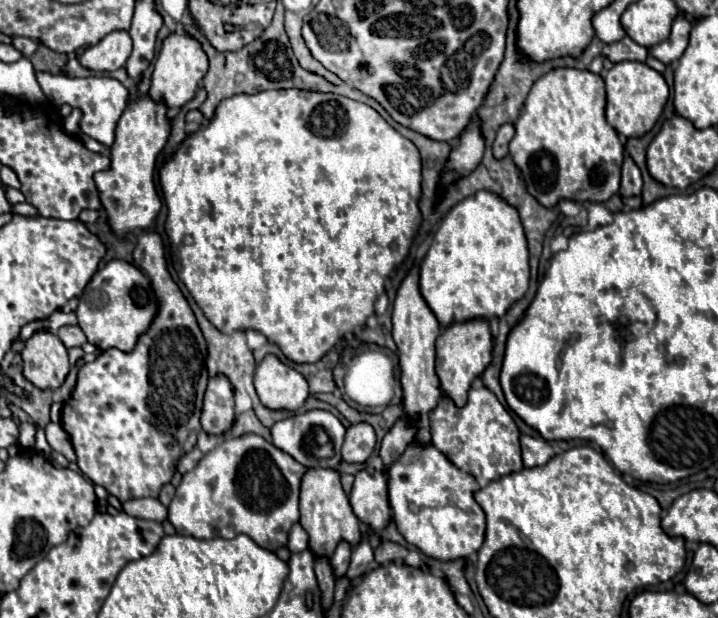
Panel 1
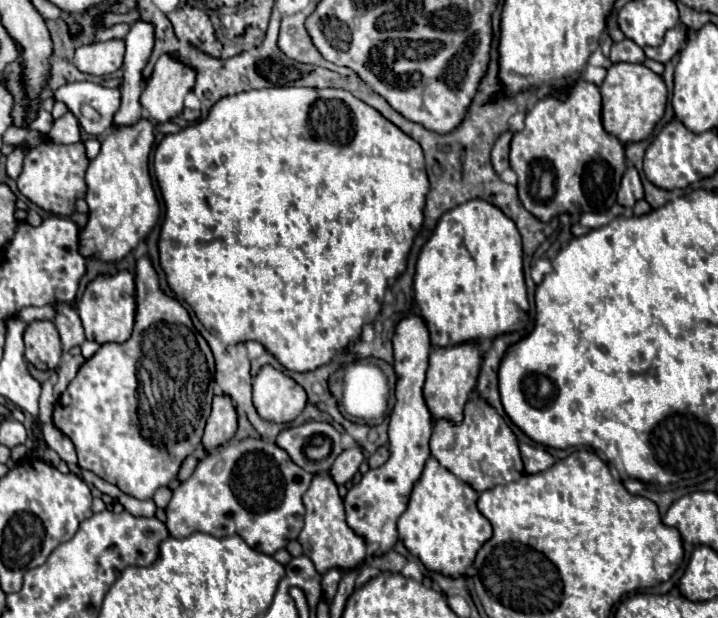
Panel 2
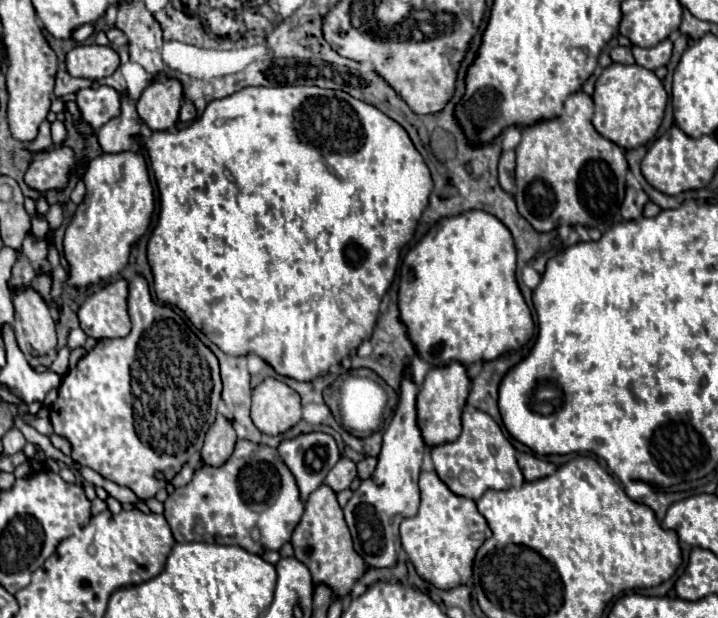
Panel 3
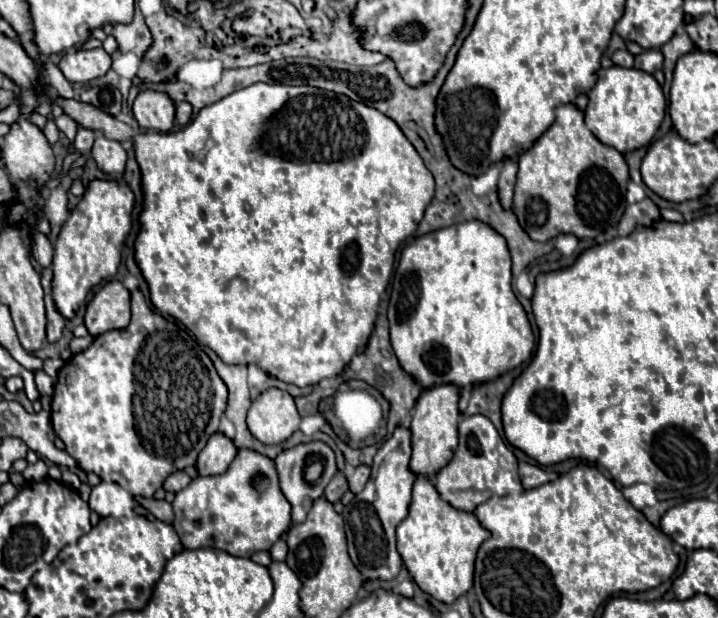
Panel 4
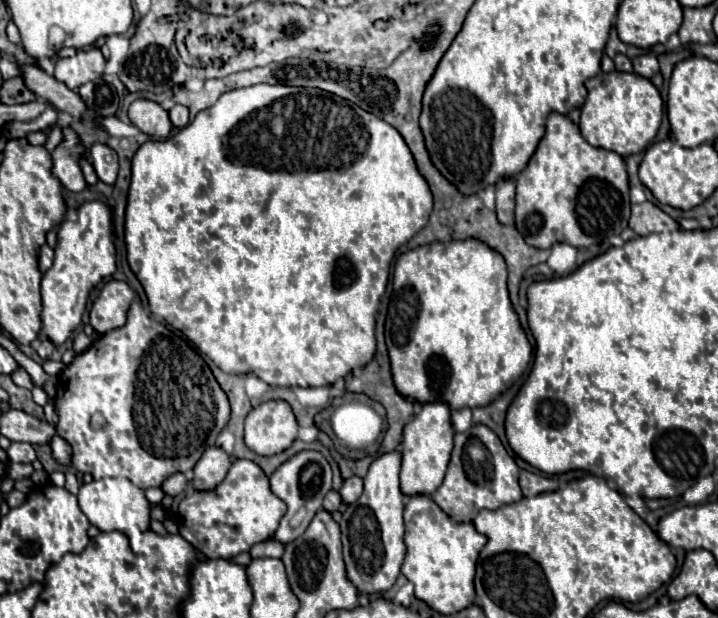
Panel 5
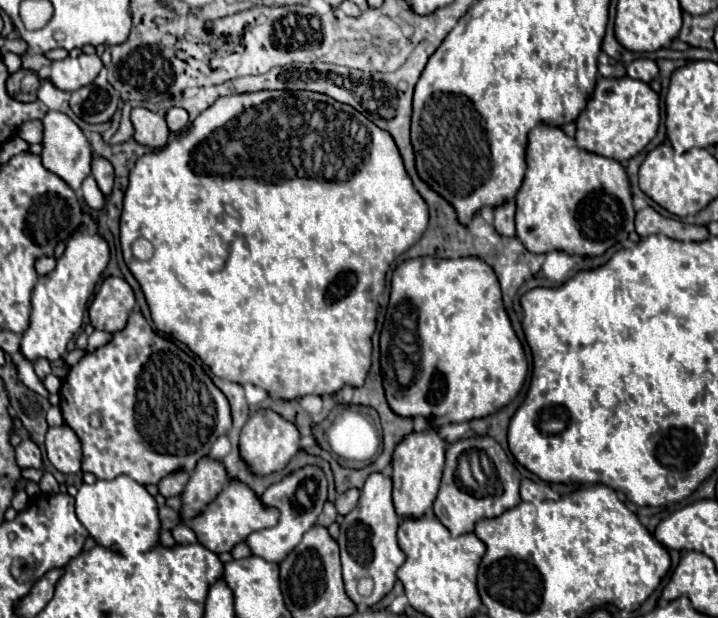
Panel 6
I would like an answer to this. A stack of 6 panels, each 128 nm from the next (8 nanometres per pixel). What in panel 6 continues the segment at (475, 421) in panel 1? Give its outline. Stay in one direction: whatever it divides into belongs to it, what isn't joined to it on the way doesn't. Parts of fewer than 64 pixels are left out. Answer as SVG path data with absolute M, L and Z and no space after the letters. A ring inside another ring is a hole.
M492 436L464 438L450 444L446 450L446 466L438 496L434 500L434 514L452 532L452 536L466 534L474 530L474 524L480 518L494 518L504 510L514 508L520 502L518 486L520 472L510 462L502 446L492 440Z

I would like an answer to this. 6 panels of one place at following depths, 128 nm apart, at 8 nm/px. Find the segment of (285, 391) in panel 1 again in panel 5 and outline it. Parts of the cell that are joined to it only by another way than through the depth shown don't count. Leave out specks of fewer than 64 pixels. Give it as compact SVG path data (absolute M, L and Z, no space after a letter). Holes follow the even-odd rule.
M268 400L258 404L246 416L244 442L262 456L272 456L292 446L298 434L298 422L292 406L284 400Z

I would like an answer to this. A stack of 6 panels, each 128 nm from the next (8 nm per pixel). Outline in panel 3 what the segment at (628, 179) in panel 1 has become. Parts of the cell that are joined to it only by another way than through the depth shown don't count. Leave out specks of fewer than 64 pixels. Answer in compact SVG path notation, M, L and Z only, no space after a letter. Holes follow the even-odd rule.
M628 186L626 198L624 198L622 208L620 208L624 220L634 220L634 218L642 216L642 208L644 208L646 202L648 202L648 196L644 194L644 190L634 190L634 188Z

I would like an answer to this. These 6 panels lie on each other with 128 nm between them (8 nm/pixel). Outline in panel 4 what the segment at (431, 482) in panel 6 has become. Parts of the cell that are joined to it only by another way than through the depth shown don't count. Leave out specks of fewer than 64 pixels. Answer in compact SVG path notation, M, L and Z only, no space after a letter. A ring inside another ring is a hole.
M438 384L432 388L424 388L418 402L416 412L410 424L412 430L412 460L410 470L414 474L434 476L454 454L458 446L458 420L460 420L460 390L454 384Z

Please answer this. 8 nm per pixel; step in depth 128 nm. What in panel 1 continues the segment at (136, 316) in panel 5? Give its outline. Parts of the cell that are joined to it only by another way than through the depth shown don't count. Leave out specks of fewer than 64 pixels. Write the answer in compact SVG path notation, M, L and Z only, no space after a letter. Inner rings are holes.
M140 230L134 248L134 264L148 274L156 296L160 298L160 312L154 318L150 330L140 336L136 348L126 354L116 348L104 350L94 362L84 364L78 370L78 384L72 398L64 402L62 408L62 428L70 434L74 452L78 456L78 468L94 484L100 484L108 494L116 496L120 502L134 498L158 498L160 488L172 480L180 456L186 454L178 438L190 438L190 450L196 444L200 428L202 398L208 382L206 370L206 342L196 324L196 318L182 296L180 288L172 280L166 268L164 242L156 230Z

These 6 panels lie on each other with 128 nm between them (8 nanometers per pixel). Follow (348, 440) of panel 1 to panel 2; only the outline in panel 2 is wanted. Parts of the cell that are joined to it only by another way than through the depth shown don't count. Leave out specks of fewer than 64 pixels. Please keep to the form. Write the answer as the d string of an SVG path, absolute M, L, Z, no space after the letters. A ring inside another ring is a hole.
M354 444L352 448L346 448L336 462L332 464L332 478L336 484L346 484L354 478L354 474L358 472L358 466L364 462L364 454L362 448L358 444Z

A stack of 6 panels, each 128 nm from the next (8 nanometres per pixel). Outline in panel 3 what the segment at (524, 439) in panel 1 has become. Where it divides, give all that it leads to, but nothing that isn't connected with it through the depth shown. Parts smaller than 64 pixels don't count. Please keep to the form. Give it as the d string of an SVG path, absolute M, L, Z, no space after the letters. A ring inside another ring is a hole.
M520 452L518 454L518 464L522 468L522 474L528 482L532 480L538 480L538 478L544 478L552 472L556 472L556 466L552 462L548 462L546 458L542 456L536 456L536 454L528 454L528 452Z

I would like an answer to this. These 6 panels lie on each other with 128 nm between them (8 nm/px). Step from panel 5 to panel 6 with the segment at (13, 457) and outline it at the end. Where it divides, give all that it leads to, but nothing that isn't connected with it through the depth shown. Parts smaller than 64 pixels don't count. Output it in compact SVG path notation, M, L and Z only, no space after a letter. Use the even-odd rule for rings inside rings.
M24 438L16 446L16 462L20 468L42 468L40 448L30 438Z

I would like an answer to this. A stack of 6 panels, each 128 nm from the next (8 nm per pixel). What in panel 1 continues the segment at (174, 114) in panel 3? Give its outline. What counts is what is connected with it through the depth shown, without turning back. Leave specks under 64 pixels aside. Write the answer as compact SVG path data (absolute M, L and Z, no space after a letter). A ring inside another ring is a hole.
M168 34L162 42L158 60L154 64L150 96L154 100L164 100L168 108L180 108L196 96L200 80L208 72L208 58L206 52L200 48L200 42L188 34Z

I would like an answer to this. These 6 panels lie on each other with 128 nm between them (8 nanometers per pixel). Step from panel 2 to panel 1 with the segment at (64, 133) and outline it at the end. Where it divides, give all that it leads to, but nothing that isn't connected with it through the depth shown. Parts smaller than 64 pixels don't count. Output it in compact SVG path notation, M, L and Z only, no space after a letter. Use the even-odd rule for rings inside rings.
M74 108L72 114L70 114L68 118L64 118L64 130L66 130L68 134L80 134L80 130L78 130L80 116L82 116L82 112L80 112L78 108Z

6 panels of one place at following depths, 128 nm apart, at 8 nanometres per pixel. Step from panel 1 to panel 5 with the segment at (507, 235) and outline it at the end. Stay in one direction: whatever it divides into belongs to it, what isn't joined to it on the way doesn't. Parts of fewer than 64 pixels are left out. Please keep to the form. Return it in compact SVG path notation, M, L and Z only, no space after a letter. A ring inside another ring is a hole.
M482 240L432 242L404 252L394 264L392 298L386 316L386 346L398 392L418 402L446 402L450 408L490 404L530 364L532 346L508 298L508 268L500 252Z

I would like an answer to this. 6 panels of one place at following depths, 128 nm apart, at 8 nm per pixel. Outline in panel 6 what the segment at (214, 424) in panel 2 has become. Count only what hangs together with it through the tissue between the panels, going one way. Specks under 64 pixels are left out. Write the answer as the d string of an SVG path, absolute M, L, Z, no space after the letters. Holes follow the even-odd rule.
M204 456L198 466L192 470L190 480L182 494L182 520L188 520L204 510L208 502L212 502L218 492L228 482L228 472L224 472L224 464Z

